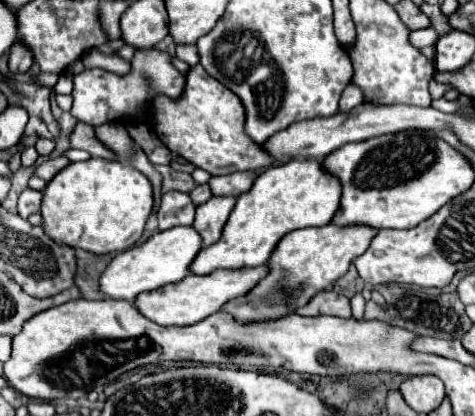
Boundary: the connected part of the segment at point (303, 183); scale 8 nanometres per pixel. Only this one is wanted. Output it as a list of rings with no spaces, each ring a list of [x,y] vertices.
[[[288,162],[264,170],[254,186],[238,196],[238,202],[216,244],[206,246],[190,264],[190,274],[210,274],[214,270],[252,268],[268,262],[280,238],[298,228],[326,226],[340,206],[340,182],[326,174],[320,162]]]

